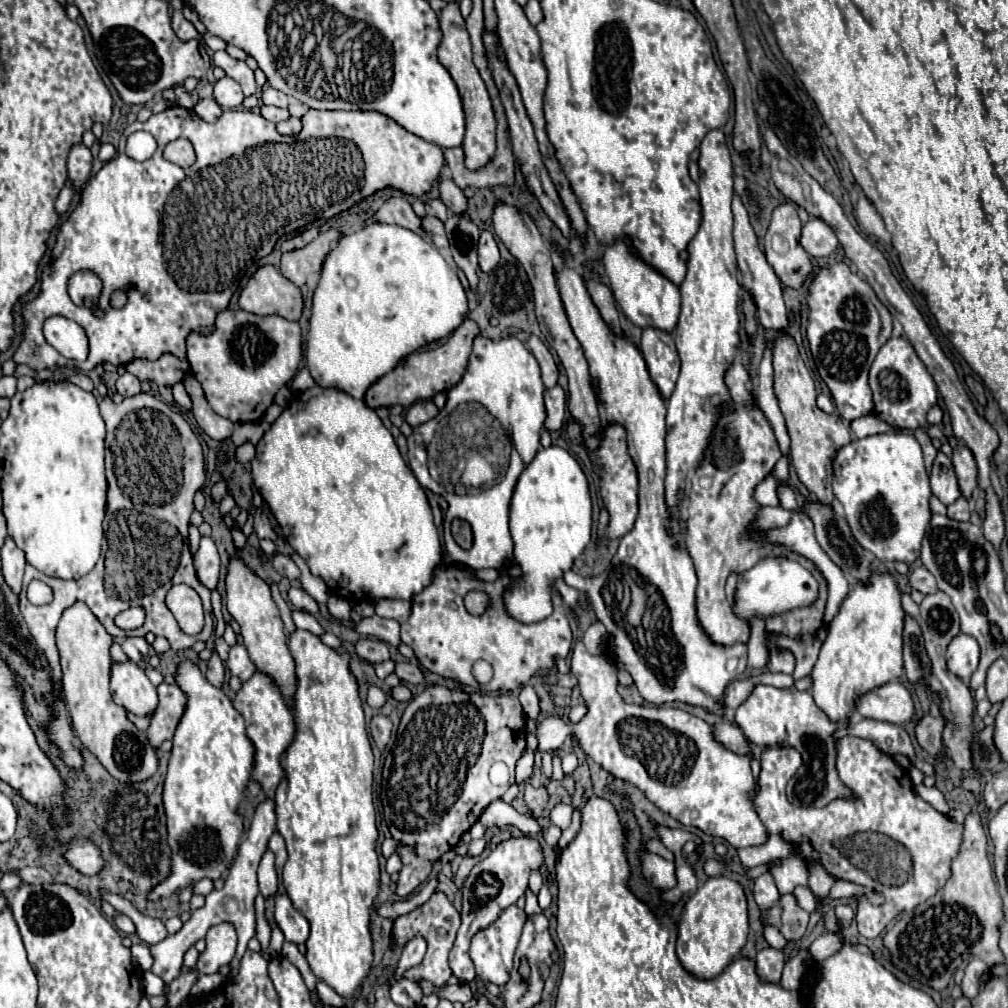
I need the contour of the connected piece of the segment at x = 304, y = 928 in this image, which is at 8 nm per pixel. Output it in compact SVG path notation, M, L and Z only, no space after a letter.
M287 894L275 898L275 922L287 942L303 944L309 936L309 922L301 912L293 908Z

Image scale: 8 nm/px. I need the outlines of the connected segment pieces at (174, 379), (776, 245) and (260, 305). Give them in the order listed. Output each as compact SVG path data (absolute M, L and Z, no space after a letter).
M163 354L159 360L133 360L127 364L127 372L135 374L139 380L155 382L157 386L173 386L183 382L189 374L189 364L175 358L173 354Z
M789 202L779 204L773 210L773 216L771 216L771 222L769 222L769 228L767 228L767 234L765 234L765 242L763 242L763 250L765 250L767 262L773 266L781 284L795 288L795 290L799 290L805 284L807 276L813 272L811 256L801 248L799 236L801 236L801 220L797 216L797 208Z
M267 264L249 280L239 296L239 306L257 316L277 314L287 320L299 320L303 298L295 284L291 284L277 268Z

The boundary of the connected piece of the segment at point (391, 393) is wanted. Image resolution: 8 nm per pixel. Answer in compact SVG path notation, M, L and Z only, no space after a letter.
M467 318L449 336L449 340L445 344L441 344L441 346L437 346L433 350L427 350L427 352L415 352L415 354L407 356L403 362L397 364L395 370L391 370L383 378L379 378L375 384L371 384L369 390L365 392L365 404L369 408L381 408L381 406L389 408L389 406L395 406L395 404L401 404L401 406L407 408L415 400L429 400L437 392L445 392L445 390L453 388L463 378L463 374L467 370L473 338L477 334L479 334L479 326L473 320Z

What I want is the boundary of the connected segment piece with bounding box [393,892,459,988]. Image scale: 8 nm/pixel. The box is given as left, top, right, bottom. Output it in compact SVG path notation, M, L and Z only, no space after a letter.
M435 892L429 898L429 902L423 904L421 908L417 908L417 910L405 914L405 916L397 916L393 920L393 942L397 946L405 946L413 936L421 936L423 940L427 940L427 952L425 952L423 962L419 966L407 970L405 978L409 978L413 982L427 980L427 982L431 982L437 988L445 986L449 976L453 974L451 968L449 968L449 960L447 958L449 958L449 950L453 948L457 930L459 930L459 912L453 908L453 904L449 902L449 898L443 892Z

